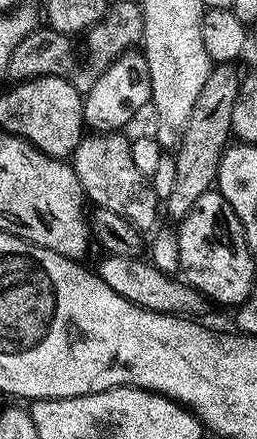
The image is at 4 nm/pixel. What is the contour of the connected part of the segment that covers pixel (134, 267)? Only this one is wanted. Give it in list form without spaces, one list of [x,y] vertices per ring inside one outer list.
[[[105,255],[102,258],[101,266],[96,266],[95,271],[101,276],[103,283],[107,283],[107,287],[111,287],[111,291],[115,291],[115,295],[123,295],[123,299],[156,313],[171,313],[190,319],[201,319],[206,316],[207,298],[205,294],[200,293],[185,280],[178,279],[172,273],[164,273],[141,257]]]

